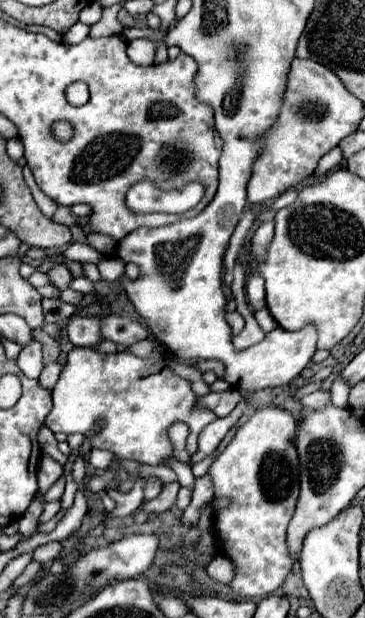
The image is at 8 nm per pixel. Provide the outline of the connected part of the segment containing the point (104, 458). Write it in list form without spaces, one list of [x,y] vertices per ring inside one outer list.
[[[92,449],[88,455],[88,465],[96,467],[96,469],[106,469],[110,465],[110,461],[114,459],[112,451],[104,451],[104,449]]]

